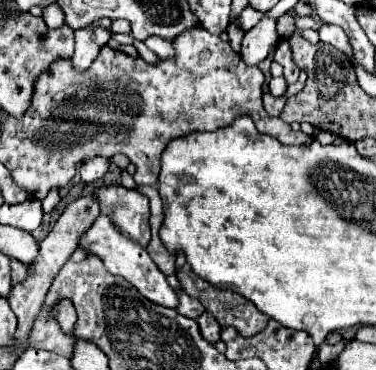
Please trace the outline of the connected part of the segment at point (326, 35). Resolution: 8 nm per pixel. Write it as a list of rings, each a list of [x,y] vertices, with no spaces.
[[[323,25],[319,27],[319,39],[325,41],[325,43],[331,43],[335,47],[339,47],[345,55],[351,55],[351,45],[349,45],[349,39],[345,35],[345,31],[341,31],[341,27],[337,25]]]

